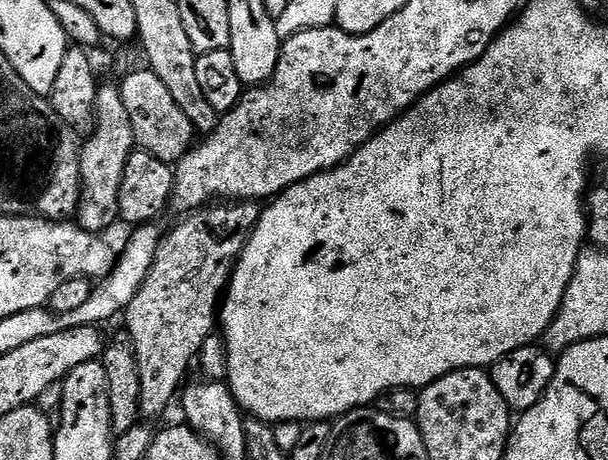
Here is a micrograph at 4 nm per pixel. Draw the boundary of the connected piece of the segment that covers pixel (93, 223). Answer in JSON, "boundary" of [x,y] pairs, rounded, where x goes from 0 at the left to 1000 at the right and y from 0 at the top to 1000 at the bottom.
{"boundary":[[[166,187],[158,211],[158,272],[151,291],[137,304],[132,324],[132,441],[125,448],[123,483],[138,502],[171,507],[197,476],[194,420],[201,411],[201,376],[207,350],[224,320],[214,272],[214,246],[201,228],[196,187]]]}

